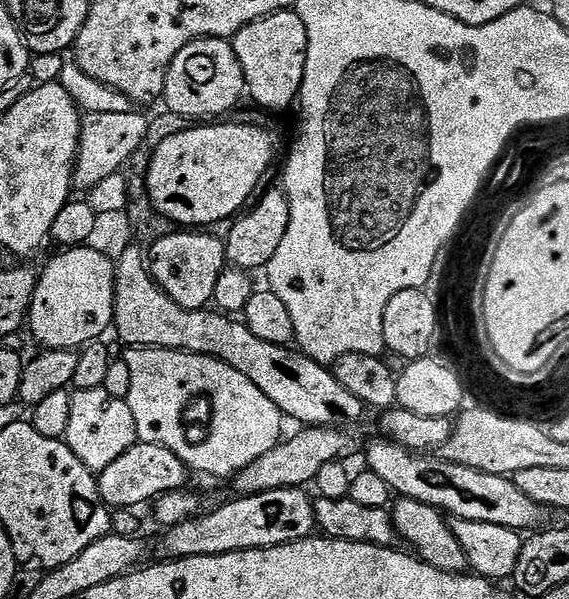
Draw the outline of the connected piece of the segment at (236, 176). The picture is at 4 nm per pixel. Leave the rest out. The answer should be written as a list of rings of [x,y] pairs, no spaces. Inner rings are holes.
[[[224,122],[195,124],[187,132],[167,136],[167,140],[163,140],[163,144],[159,144],[159,148],[155,148],[151,156],[149,170],[146,172],[150,202],[158,213],[169,218],[178,227],[213,228],[209,226],[224,218],[232,219],[258,193],[257,185],[273,162],[271,131],[264,130],[261,126],[244,126],[241,122]]]

